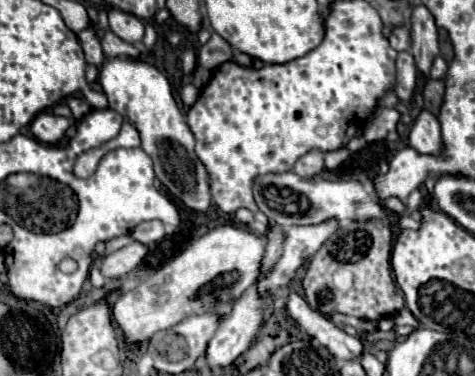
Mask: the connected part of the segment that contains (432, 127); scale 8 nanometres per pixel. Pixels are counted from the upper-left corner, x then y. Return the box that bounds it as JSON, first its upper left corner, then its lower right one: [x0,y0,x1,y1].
[409,110,441,154]

